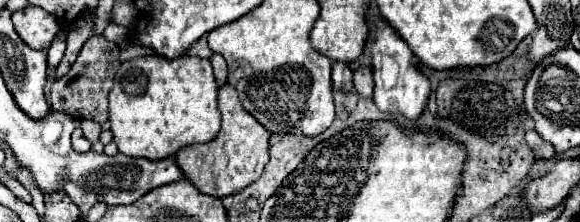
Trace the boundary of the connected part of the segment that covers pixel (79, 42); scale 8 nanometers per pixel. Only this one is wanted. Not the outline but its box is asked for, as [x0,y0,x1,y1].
[54,17,94,79]

